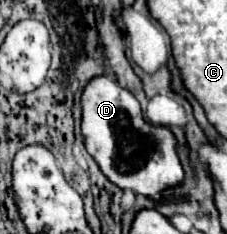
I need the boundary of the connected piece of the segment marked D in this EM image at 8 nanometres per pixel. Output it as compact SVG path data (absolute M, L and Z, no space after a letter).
M99 75L87 81L81 93L81 133L85 149L97 161L103 175L121 189L159 199L167 187L183 181L177 143L169 129L155 127L143 119L139 101L111 77Z

